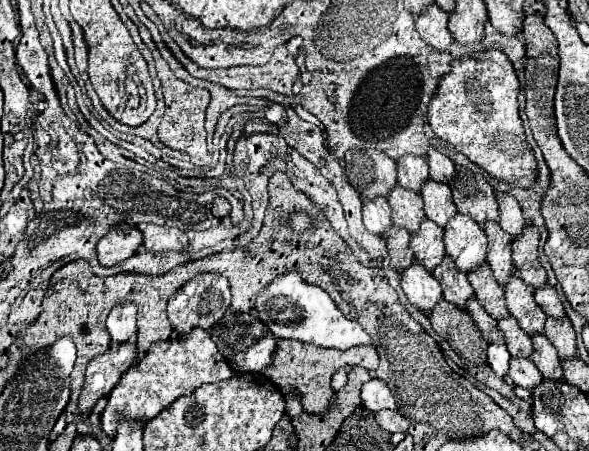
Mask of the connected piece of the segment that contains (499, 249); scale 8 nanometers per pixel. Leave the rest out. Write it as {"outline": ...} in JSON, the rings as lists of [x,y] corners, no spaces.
{"outline":[[[486,221],[482,225],[482,229],[484,229],[486,237],[488,237],[488,255],[486,255],[486,261],[490,263],[496,281],[502,285],[514,273],[512,253],[510,253],[512,237],[506,235],[506,231],[502,231],[502,227],[496,221]]]}

